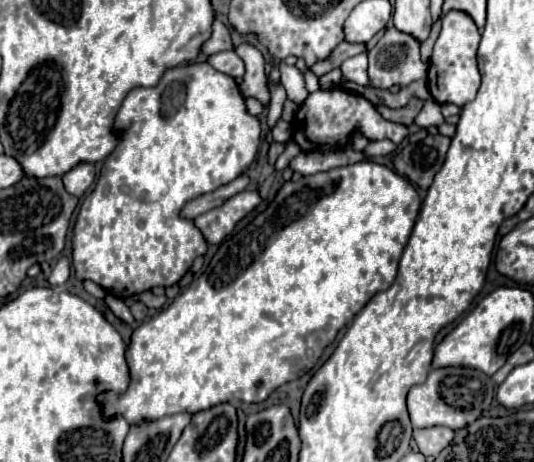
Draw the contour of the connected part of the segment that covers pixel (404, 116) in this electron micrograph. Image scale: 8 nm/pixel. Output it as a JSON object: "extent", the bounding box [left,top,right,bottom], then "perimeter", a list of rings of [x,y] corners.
{"extent":[378,99,422,125],"perimeter":[[[412,99],[406,107],[400,107],[400,109],[390,109],[390,107],[386,107],[386,105],[378,105],[378,113],[384,117],[384,119],[388,119],[388,121],[392,121],[392,123],[400,123],[400,125],[412,125],[414,123],[414,119],[416,119],[416,115],[418,115],[418,111],[422,109],[422,101],[420,99]]]}

